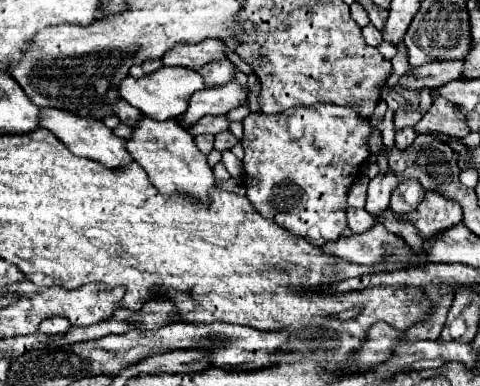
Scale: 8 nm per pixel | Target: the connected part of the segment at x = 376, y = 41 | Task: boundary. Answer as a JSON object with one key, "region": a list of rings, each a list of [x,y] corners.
{"region":[[[372,23],[362,29],[362,35],[364,35],[364,39],[366,39],[366,43],[368,43],[370,47],[378,47],[378,45],[384,41],[384,39],[382,39],[382,33],[380,33]]]}

